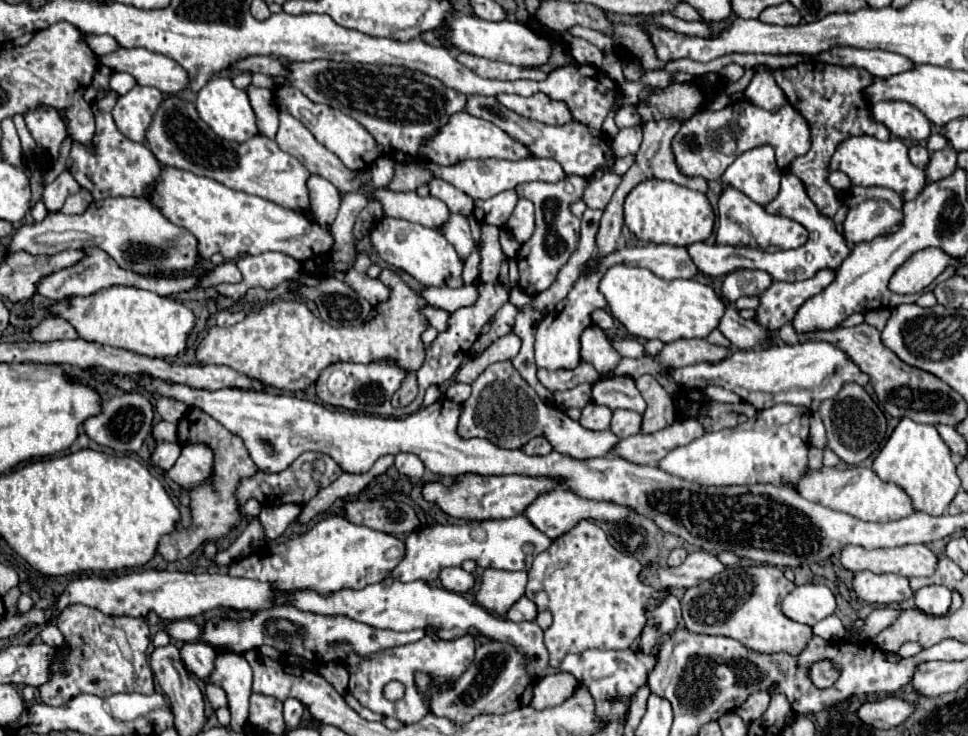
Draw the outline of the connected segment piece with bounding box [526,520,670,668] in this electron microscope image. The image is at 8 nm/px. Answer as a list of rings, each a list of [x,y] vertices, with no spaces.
[[[588,520],[576,524],[572,532],[556,538],[546,552],[536,556],[528,576],[526,596],[538,610],[548,610],[554,616],[552,626],[544,632],[554,668],[570,652],[590,648],[624,650],[632,646],[640,632],[644,632],[646,612],[652,608],[650,600],[664,600],[670,592],[644,584],[640,578],[642,570],[644,566],[636,558],[618,552],[608,542],[604,530]]]

